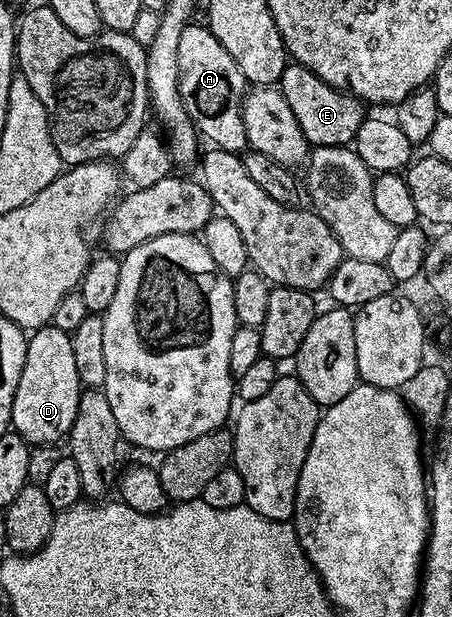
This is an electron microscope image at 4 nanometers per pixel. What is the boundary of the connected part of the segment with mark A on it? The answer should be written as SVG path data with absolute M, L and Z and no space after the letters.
M190 24L182 32L177 63L179 94L196 130L202 136L204 134L211 141L209 143L216 148L231 153L244 152L248 144L243 121L242 97L247 90L247 82L225 47L217 42L216 36L207 27Z

